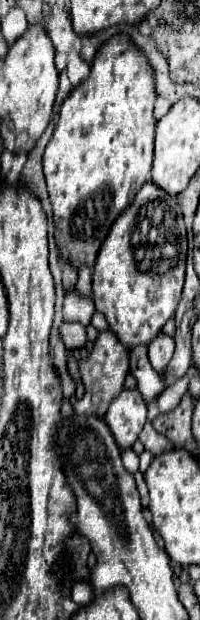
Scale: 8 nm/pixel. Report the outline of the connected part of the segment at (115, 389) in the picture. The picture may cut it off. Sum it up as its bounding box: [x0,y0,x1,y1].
[74,330,130,418]

